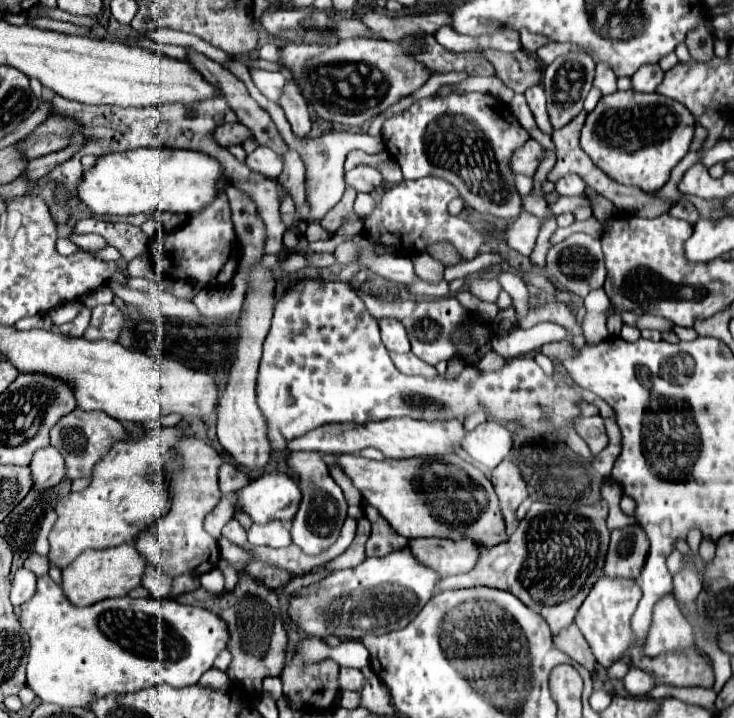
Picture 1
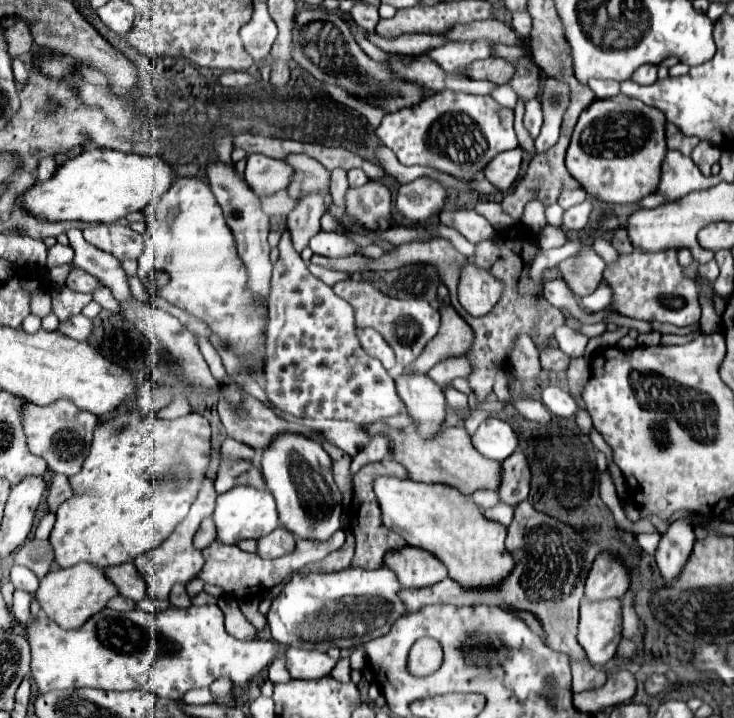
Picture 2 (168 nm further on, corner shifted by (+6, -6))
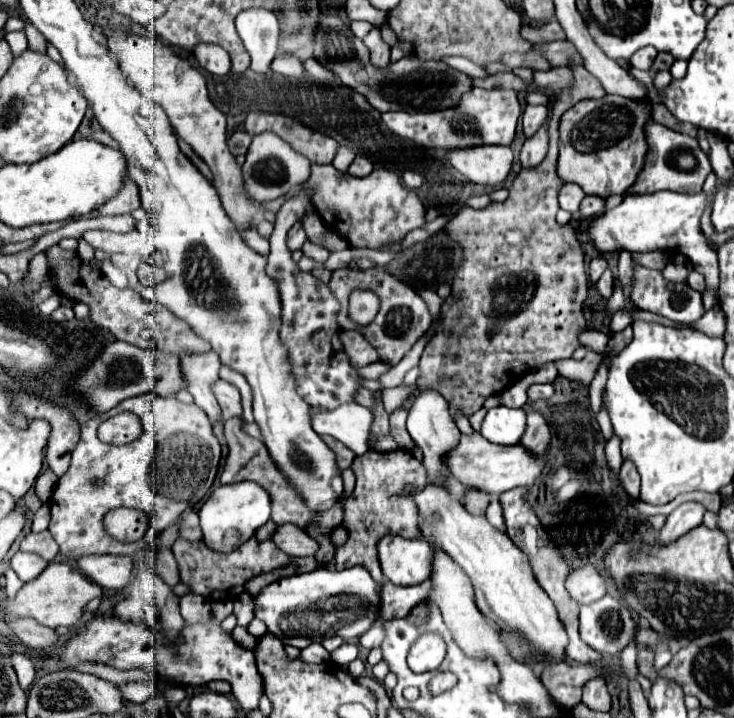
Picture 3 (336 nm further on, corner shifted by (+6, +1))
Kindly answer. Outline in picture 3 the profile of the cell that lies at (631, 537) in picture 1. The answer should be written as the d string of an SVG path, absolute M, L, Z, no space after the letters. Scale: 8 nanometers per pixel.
M588 563L570 573L566 589L570 591L570 597L576 603L586 605L586 603L594 603L606 595L606 581L598 573L598 569Z

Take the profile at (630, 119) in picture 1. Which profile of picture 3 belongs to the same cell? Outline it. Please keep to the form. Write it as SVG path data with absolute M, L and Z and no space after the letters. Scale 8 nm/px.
M604 95L600 99L586 99L574 105L570 111L562 115L560 125L560 157L558 157L558 175L562 181L570 181L582 187L586 195L610 197L610 195L626 195L628 187L634 185L638 173L642 171L646 159L646 135L644 125L650 119L650 105L636 103L632 99L620 95Z

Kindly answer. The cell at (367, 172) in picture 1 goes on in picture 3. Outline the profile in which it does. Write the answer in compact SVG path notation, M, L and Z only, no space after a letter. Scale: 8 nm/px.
M356 157L354 163L348 167L348 173L354 177L366 177L372 171L372 161L366 157Z

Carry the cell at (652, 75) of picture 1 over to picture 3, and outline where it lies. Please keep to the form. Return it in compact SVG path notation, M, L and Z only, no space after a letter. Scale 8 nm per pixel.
M646 47L646 49L638 49L638 53L634 53L634 57L630 59L630 67L634 69L650 69L652 61L656 59L656 49L654 47Z

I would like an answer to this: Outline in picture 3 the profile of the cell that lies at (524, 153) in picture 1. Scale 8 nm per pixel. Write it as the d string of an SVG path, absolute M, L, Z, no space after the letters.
M484 145L482 149L462 149L462 153L446 153L446 157L467 181L496 187L508 177L514 153L510 147Z

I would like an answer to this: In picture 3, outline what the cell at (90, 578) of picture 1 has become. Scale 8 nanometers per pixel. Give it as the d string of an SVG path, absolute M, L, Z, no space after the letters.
M50 563L36 579L24 583L18 591L16 599L8 599L4 603L6 617L32 617L46 627L74 627L76 621L84 615L84 607L94 597L102 595L102 587L90 581L80 569L68 563Z

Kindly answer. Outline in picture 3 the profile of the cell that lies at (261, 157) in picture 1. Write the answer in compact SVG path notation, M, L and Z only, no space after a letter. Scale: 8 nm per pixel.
M260 133L258 137L252 137L252 145L242 165L242 173L246 179L246 191L250 193L250 197L254 197L254 201L258 203L270 203L276 197L290 193L294 187L302 185L306 177L310 177L310 161L294 153L290 145L286 145L286 141L282 141L280 137L274 137L274 133Z

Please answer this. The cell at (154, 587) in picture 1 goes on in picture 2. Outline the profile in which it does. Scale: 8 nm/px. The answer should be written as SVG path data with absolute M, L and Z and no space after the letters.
M132 562L106 568L106 576L108 576L108 580L112 580L112 584L118 588L118 594L122 594L124 598L130 598L130 600L138 602L146 596L144 578L134 568Z

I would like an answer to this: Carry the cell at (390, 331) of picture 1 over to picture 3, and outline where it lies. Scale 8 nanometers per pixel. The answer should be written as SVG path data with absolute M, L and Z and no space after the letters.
M342 331L342 341L346 355L350 357L350 361L354 361L356 369L380 361L376 347L360 331Z

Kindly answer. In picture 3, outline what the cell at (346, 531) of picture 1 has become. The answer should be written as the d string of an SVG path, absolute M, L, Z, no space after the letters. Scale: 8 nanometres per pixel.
M254 537L246 543L242 543L232 553L218 553L204 545L204 541L186 541L178 539L172 547L172 553L180 567L180 579L186 583L192 593L198 593L210 601L234 601L236 593L240 593L246 583L258 575L270 573L278 567L284 567L290 563L290 555L282 553L276 545L270 545L270 541L256 541Z

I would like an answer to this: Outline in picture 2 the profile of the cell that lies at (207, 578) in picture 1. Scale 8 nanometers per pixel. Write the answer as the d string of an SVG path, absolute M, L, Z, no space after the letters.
M14 590L12 610L28 632L32 648L30 678L36 682L40 692L90 686L100 690L148 690L156 696L178 700L188 690L210 686L214 680L224 676L234 684L246 684L280 654L286 656L286 668L292 678L328 676L338 662L316 650L280 650L280 644L270 640L256 638L252 642L240 642L226 632L224 614L216 604L190 606L186 610L168 608L154 616L142 610L114 612L104 608L82 628L64 630L46 616L40 616L30 624L30 602L32 596L28 592Z

